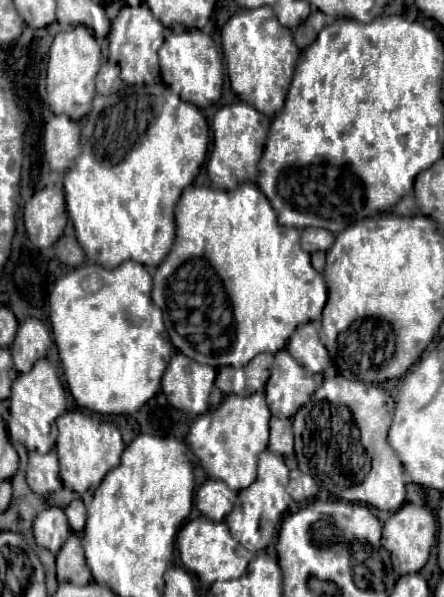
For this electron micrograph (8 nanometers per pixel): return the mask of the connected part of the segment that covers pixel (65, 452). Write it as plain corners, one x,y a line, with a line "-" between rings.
67,411
57,419
59,437
57,437
57,453
61,463
61,481
67,489
83,495
89,487
97,487
105,473
119,465
121,453
125,449
121,431
107,421
101,421
83,411

